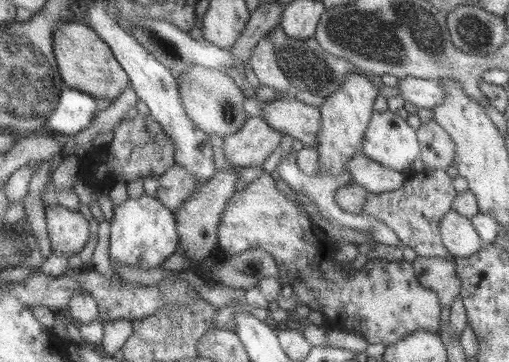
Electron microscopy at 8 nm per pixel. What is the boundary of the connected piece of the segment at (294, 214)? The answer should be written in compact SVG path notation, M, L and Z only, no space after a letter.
M264 170L260 177L230 197L222 212L217 234L218 244L213 252L214 257L224 260L248 249L266 250L279 266L277 278L282 286L293 286L296 281L305 282L307 288L314 292L322 313L330 310L332 314L326 312L326 316L328 318L332 316L332 320L340 322L338 328L342 328L344 320L347 319L348 328L358 331L359 335L370 344L382 342L390 345L416 331L438 332L440 328L440 312L442 312L440 299L436 292L420 284L412 263L405 259L399 261L371 259L358 270L355 270L351 262L346 260L339 263L337 244L327 236L326 232L312 224L304 207L295 204L278 191L276 180L268 171Z

